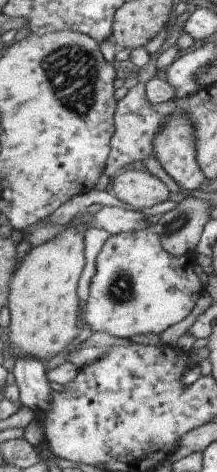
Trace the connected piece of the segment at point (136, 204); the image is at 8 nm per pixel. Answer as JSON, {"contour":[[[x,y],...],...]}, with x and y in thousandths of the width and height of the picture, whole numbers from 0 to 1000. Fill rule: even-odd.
{"contour":[[[558,362],[512,390],[516,411],[618,441],[696,441],[779,419],[770,394],[677,362]]]}

